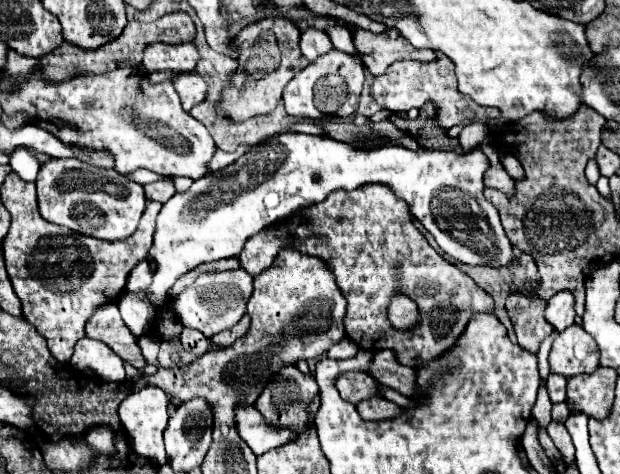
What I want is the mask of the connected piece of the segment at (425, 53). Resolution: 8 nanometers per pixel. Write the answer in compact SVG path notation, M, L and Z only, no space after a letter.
M352 28L352 42L362 58L362 64L370 70L370 74L380 76L392 62L413 58L420 62L430 62L436 58L434 51L428 48L417 49L396 32L396 28L388 28L382 34L374 34L362 28Z

